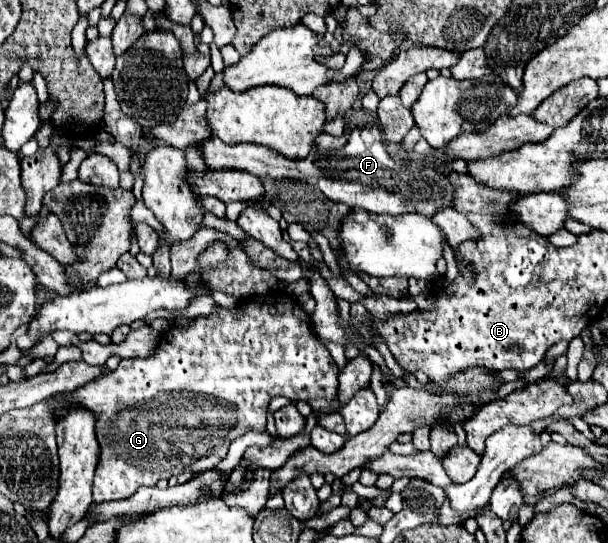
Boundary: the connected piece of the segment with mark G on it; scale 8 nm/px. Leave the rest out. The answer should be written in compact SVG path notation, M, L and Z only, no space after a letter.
M269 294L263 298L251 298L247 302L241 302L235 310L217 308L211 316L197 318L195 324L189 326L187 330L173 326L169 332L163 334L157 350L149 358L121 360L117 370L95 378L95 382L87 382L87 386L81 386L79 390L75 390L71 394L63 394L59 400L53 402L51 412L55 412L55 420L61 420L75 406L81 406L81 408L95 414L95 434L97 434L101 454L99 454L99 466L95 470L95 480L93 480L93 502L113 502L113 500L129 498L131 494L135 494L135 490L139 486L155 486L157 480L161 480L161 478L169 480L171 476L179 476L181 472L205 472L205 470L217 466L227 456L231 440L235 440L237 436L241 436L249 430L265 432L267 406L269 406L271 398L285 396L289 400L305 400L305 402L311 398L333 400L333 398L337 398L337 376L339 376L339 368L333 362L331 354L327 352L323 342L319 338L315 338L315 334L311 334L311 330L309 330L307 312L299 304L289 300L285 294L279 294L279 296Z

